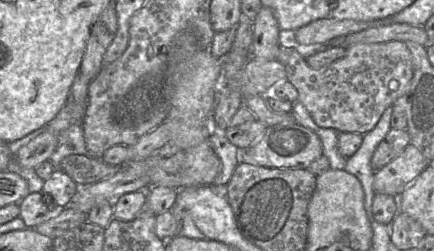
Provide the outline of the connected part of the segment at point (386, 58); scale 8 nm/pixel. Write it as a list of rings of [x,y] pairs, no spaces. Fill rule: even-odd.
[[[281,30],[277,58],[286,70],[286,79],[298,91],[301,102],[317,125],[339,132],[366,134],[383,112],[408,89],[413,77],[411,53],[403,41],[358,43],[346,48],[346,55],[320,69],[308,65],[295,49],[289,34]]]

